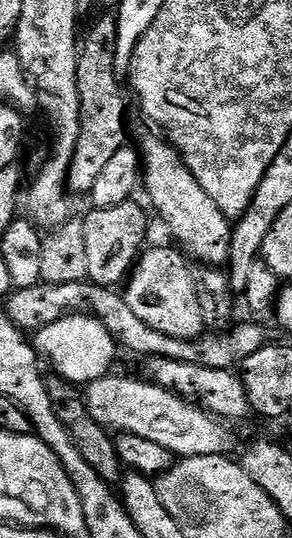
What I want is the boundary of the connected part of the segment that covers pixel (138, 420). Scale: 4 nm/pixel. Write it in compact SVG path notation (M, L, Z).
M112 373L86 384L88 411L100 426L115 433L136 435L145 441L165 445L165 449L169 449L172 456L185 459L227 455L230 452L231 435L216 416L184 399L182 395L176 395L174 391L158 387L146 378L138 378L130 379L127 375Z

